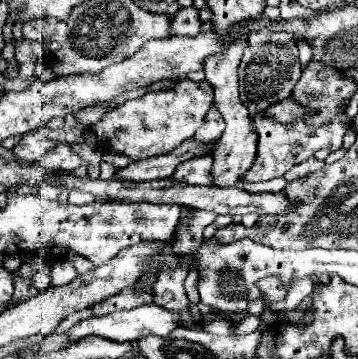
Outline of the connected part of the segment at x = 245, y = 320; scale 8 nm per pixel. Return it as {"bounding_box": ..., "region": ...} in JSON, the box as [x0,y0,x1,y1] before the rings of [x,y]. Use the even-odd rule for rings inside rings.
{"bounding_box":[236,315,260,335],"region":[[[248,315],[248,317],[240,317],[238,325],[240,325],[240,329],[236,329],[236,331],[238,331],[238,333],[242,333],[242,335],[246,335],[246,333],[250,333],[250,331],[258,329],[260,321],[258,321],[258,317],[254,317],[254,315]]]}

